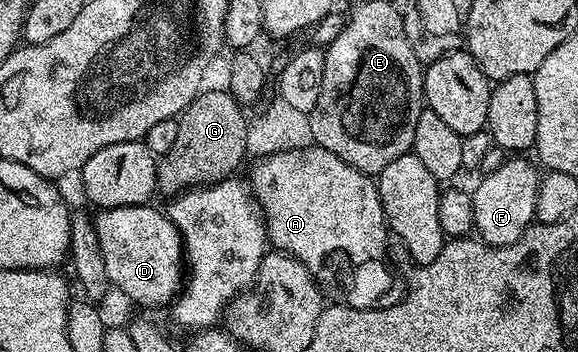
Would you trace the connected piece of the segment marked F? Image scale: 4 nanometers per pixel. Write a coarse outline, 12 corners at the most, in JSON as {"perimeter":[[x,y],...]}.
{"perimeter":[[506,158],[472,188],[477,239],[516,242],[535,223],[537,172]]}

